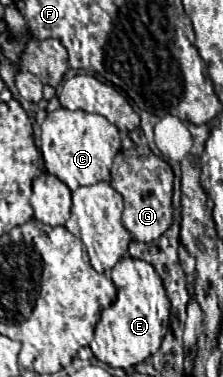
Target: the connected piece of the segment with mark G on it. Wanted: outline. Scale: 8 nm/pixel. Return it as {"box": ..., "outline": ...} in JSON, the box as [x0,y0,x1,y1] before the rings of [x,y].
{"box":[111,147,173,243],"outline":[[[149,147],[121,151],[111,167],[111,185],[123,195],[123,225],[135,241],[151,243],[173,225],[173,169]]]}

